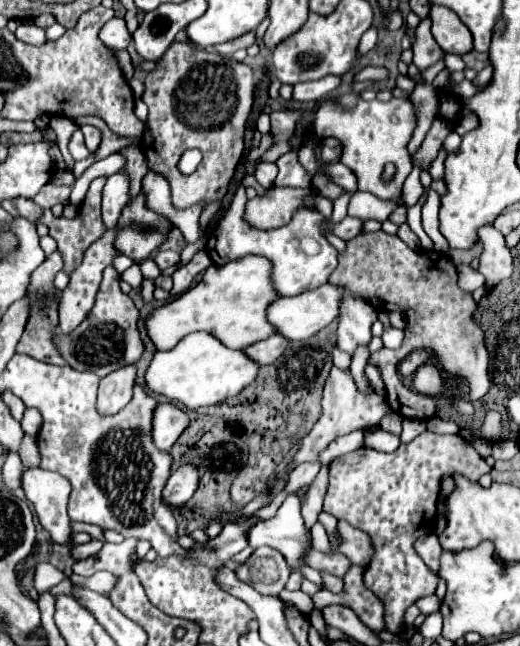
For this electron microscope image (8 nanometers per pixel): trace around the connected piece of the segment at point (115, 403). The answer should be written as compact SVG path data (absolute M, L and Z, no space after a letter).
M126 365L100 381L98 411L102 415L114 415L132 399L132 385L136 379L136 365Z

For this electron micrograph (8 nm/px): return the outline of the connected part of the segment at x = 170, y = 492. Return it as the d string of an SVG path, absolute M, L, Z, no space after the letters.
M192 463L180 465L168 479L166 487L164 487L164 501L170 503L172 507L180 507L184 505L188 499L192 499L192 495L196 493L200 485L200 473L198 467L194 467Z

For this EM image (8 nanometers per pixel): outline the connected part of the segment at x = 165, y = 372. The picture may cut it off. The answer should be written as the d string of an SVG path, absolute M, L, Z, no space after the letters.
M206 331L186 335L174 349L158 351L146 371L146 385L168 397L174 403L182 403L188 409L200 409L206 405L222 403L228 397L236 397L248 385L256 383L260 365L240 349L228 349L222 341Z

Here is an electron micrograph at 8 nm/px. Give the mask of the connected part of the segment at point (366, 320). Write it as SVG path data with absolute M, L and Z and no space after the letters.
M344 299L344 315L338 323L338 349L354 355L360 345L372 339L372 323L378 319L376 309L362 299Z

